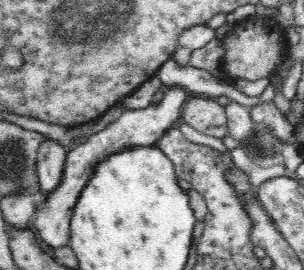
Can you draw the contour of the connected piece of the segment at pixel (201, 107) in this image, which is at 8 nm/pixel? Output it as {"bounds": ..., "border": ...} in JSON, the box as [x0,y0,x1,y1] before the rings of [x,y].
{"bounds":[180,99,228,139],"border":[[[186,99],[182,105],[180,120],[196,131],[215,138],[223,139],[228,134],[224,107],[216,99]]]}

